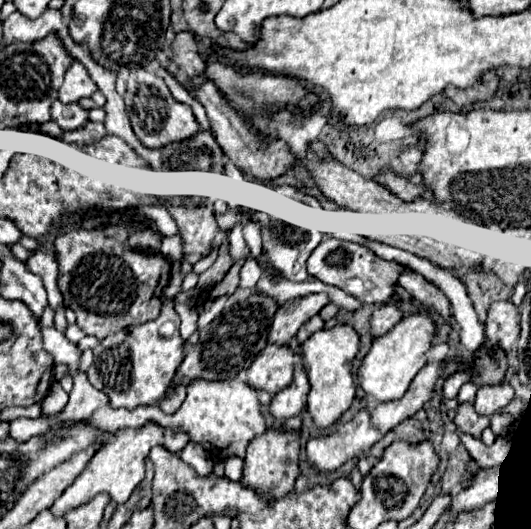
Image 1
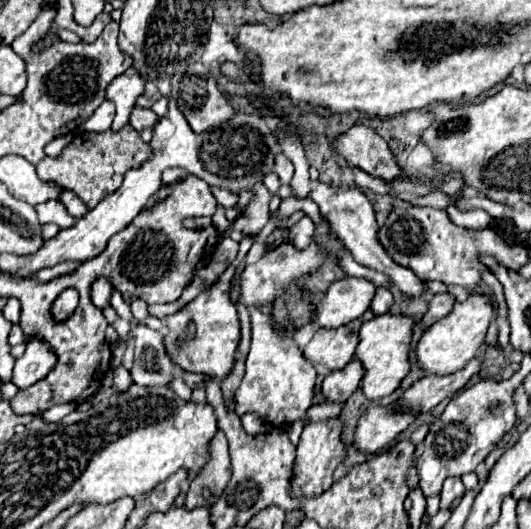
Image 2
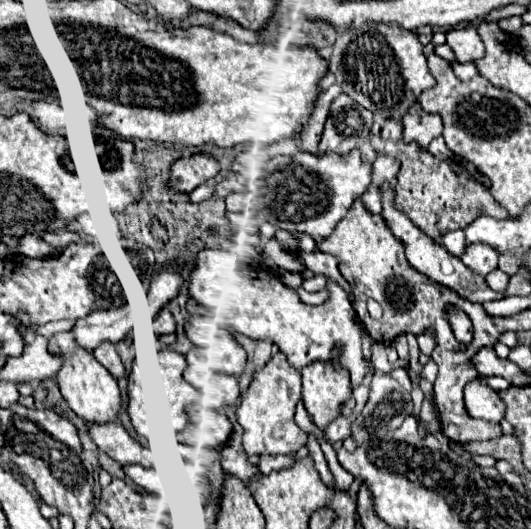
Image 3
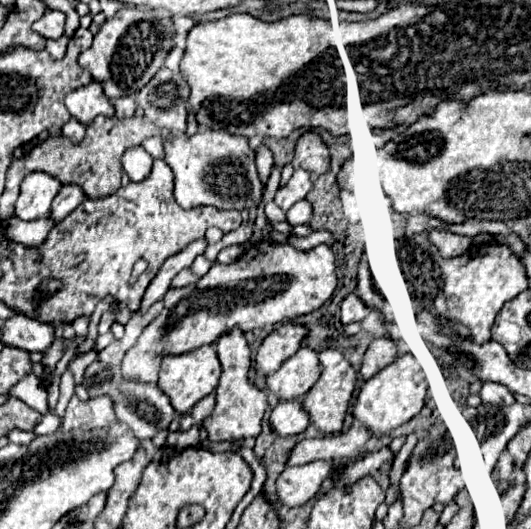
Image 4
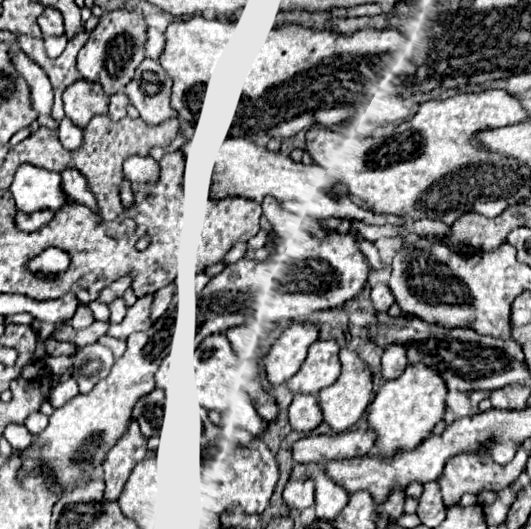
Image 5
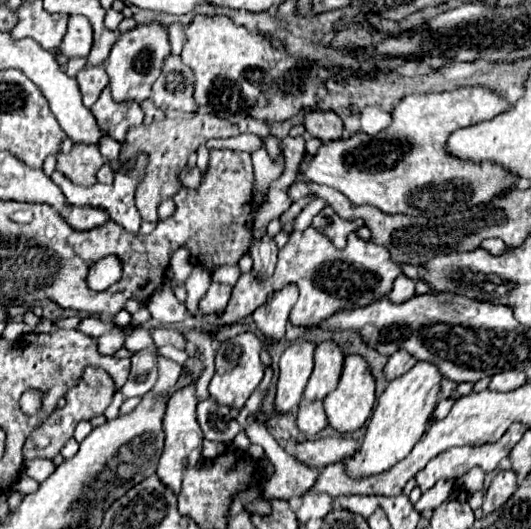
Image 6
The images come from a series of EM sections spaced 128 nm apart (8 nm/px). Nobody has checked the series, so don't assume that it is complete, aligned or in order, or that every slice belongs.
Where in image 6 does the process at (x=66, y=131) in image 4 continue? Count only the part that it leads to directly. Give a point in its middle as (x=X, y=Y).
(x=108, y=147)

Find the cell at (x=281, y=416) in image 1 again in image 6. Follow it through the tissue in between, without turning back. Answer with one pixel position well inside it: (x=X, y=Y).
(x=313, y=417)

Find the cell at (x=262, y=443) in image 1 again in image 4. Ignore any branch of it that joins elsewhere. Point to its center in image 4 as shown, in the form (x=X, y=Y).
(x=260, y=523)

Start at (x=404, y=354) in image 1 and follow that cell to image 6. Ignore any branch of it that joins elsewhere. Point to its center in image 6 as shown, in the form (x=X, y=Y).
(x=402, y=418)

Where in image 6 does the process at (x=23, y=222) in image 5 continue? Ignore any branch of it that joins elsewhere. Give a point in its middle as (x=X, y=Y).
(x=83, y=219)

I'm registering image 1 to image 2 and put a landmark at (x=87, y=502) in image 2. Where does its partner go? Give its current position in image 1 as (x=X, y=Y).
(x=22, y=522)

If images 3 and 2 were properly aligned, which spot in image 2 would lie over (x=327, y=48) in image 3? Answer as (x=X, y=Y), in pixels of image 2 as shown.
(x=213, y=8)

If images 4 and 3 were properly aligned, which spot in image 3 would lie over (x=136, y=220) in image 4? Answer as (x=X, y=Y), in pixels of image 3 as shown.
(x=375, y=238)

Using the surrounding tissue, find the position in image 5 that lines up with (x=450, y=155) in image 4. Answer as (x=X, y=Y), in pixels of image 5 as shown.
(x=445, y=156)

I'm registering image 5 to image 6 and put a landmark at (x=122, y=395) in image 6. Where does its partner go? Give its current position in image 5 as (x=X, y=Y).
(x=71, y=385)

